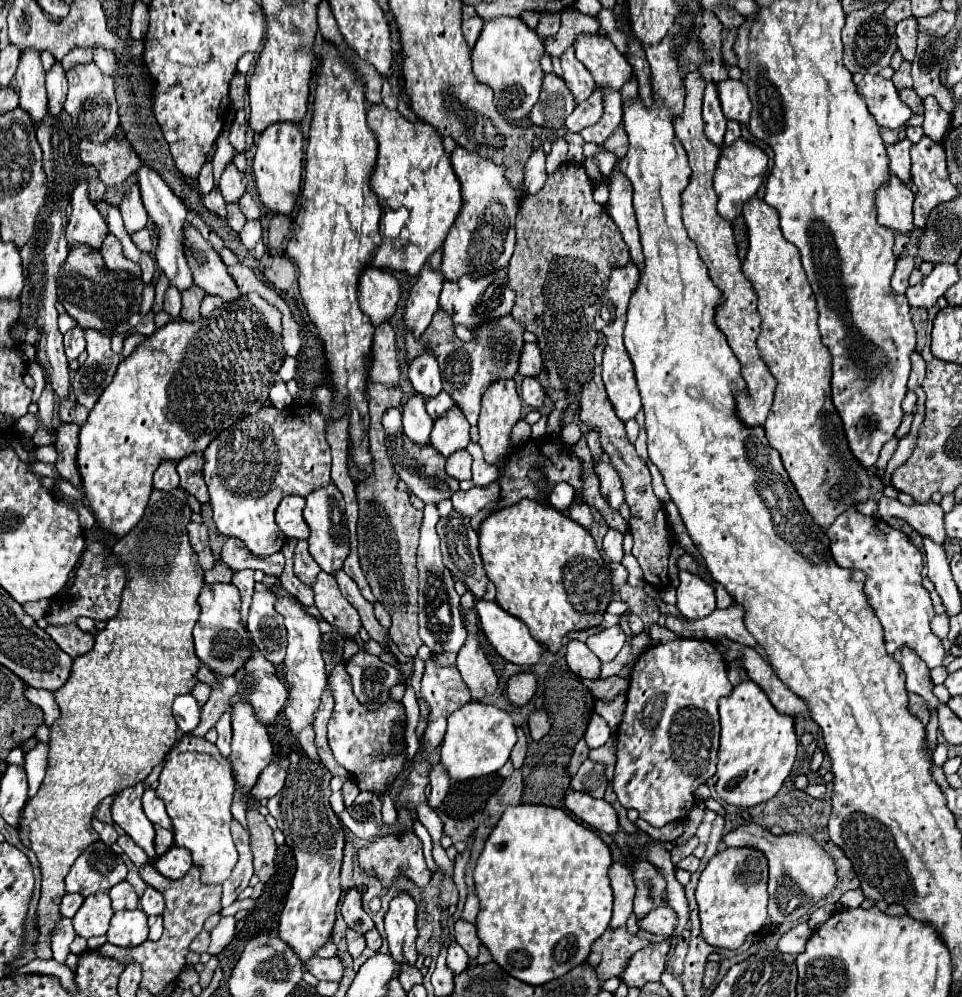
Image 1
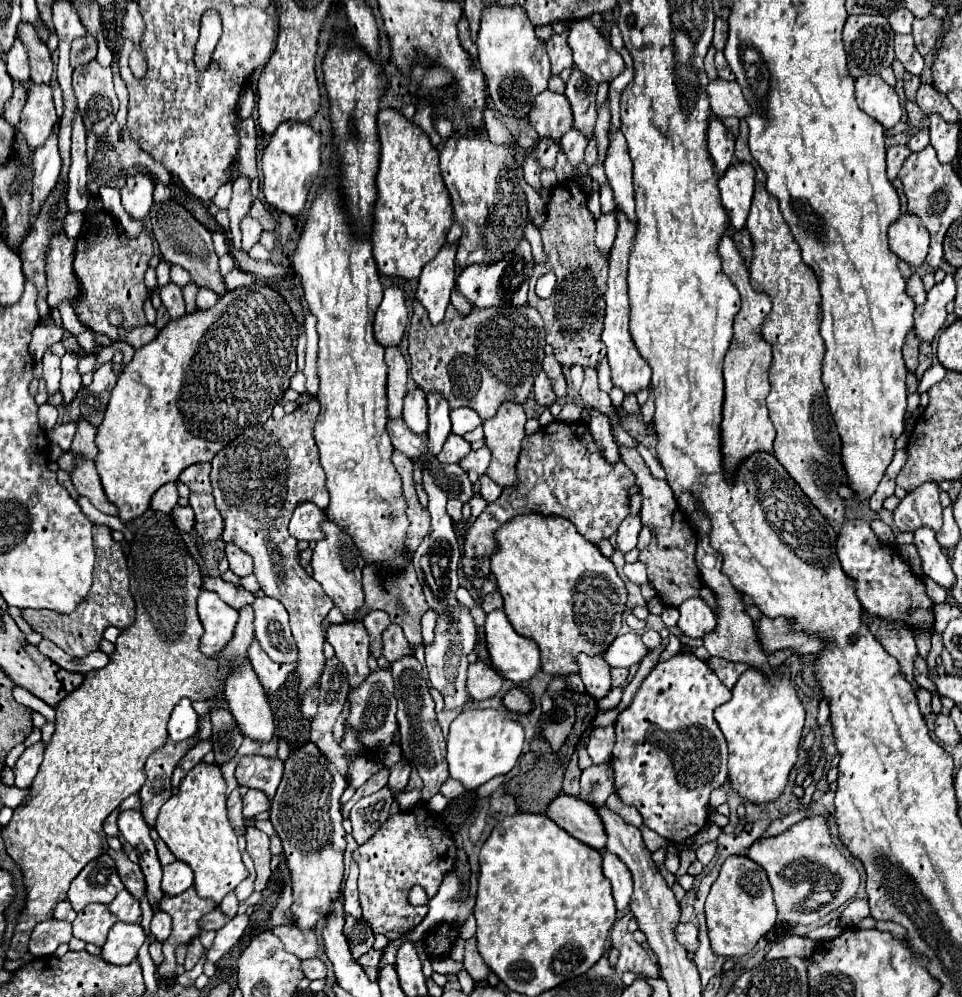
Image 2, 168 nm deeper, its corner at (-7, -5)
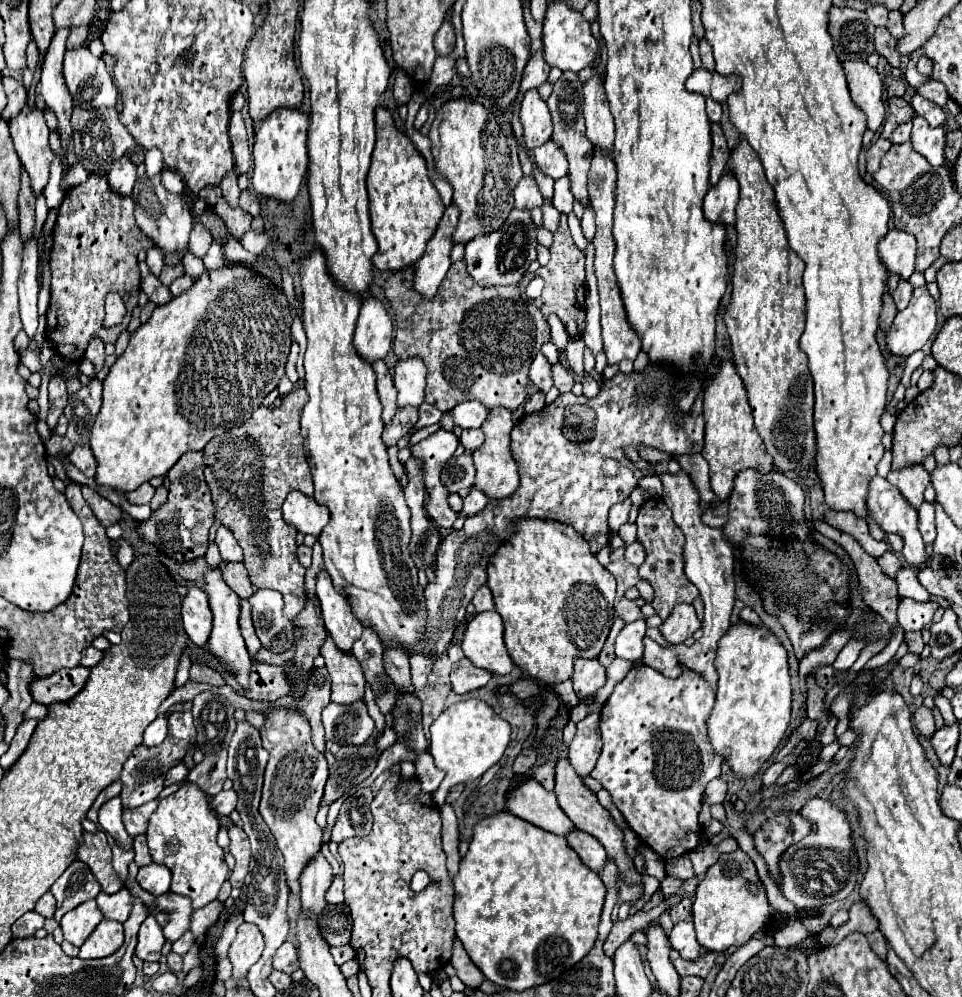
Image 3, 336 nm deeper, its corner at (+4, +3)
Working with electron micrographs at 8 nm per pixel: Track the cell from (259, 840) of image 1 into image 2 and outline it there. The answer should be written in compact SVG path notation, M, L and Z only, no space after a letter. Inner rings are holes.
M249 826L247 828L247 852L249 856L253 858L253 864L255 864L255 872L257 872L257 878L255 878L255 892L261 892L271 876L271 854L269 854L269 836L259 832L255 826Z

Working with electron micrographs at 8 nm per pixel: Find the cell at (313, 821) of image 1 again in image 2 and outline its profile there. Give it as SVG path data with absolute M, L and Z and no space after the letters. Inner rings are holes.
M307 742L301 748L293 750L289 758L285 760L285 774L283 780L277 788L277 794L271 800L271 824L275 826L277 836L283 842L283 852L287 858L287 864L293 874L293 914L295 914L295 924L301 930L313 930L315 922L325 918L333 900L341 892L343 884L343 852L345 852L345 830L341 826L341 794L347 788L347 778L341 776L321 752L315 748L315 744Z

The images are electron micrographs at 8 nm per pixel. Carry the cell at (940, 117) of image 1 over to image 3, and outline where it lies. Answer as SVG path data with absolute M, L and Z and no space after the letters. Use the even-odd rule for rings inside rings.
M916 116L912 120L912 146L916 152L926 156L926 160L932 166L942 166L944 164L944 146L946 146L946 130L942 126L930 128L924 118Z

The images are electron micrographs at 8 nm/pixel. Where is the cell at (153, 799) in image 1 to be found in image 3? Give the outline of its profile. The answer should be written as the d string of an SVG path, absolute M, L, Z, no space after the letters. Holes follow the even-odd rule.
M172 712L170 714L170 722L168 722L168 736L166 740L160 744L160 746L144 746L140 744L132 754L130 758L126 760L124 764L124 770L120 774L120 780L122 780L122 792L120 792L120 798L122 798L122 804L126 808L138 808L146 802L152 802L160 796L162 788L164 788L164 774L178 762L182 762L182 758L186 756L186 750L188 746L196 740L196 730L194 730L194 724L192 724L192 714L190 712Z

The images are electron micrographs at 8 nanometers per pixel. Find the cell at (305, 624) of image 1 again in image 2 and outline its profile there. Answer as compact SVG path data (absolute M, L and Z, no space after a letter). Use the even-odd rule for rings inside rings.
M311 398L309 402L299 404L293 414L285 414L281 420L269 418L259 428L247 428L247 432L231 440L223 452L217 452L211 470L215 506L225 520L221 536L223 542L237 544L253 556L253 574L259 588L267 596L281 600L289 612L291 632L299 648L299 694L313 686L323 672L325 634L321 624L333 608L331 598L299 564L297 540L287 532L289 520L299 502L310 501L323 510L329 504L325 472L319 464L319 450L313 440L317 414L319 402Z

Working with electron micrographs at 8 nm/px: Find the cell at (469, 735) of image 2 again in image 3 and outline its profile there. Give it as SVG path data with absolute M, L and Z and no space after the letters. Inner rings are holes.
M470 698L446 708L430 726L430 754L436 766L446 772L440 788L432 794L434 802L442 806L452 786L472 782L488 768L498 764L510 742L510 734L512 726L500 718L484 700Z

